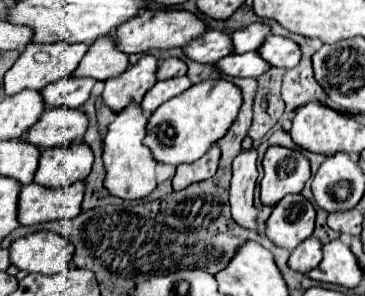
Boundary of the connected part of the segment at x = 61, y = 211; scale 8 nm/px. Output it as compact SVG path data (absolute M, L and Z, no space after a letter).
M35 182L29 186L23 186L23 190L19 192L19 226L33 226L33 224L43 224L53 220L75 218L81 212L83 190L85 190L85 182L75 182L73 186L63 190L43 188L43 186L37 186Z

